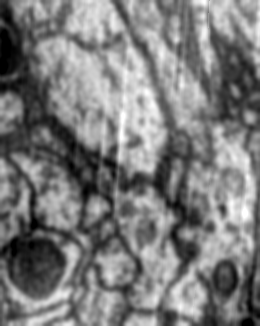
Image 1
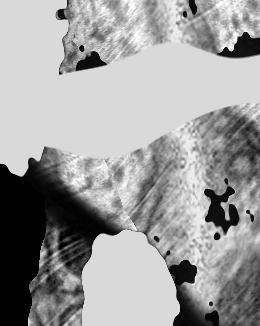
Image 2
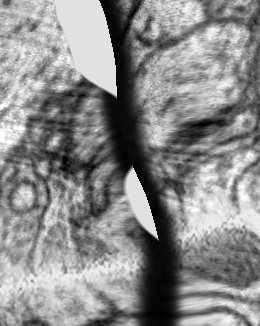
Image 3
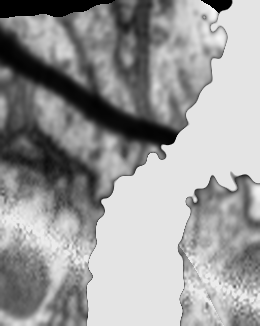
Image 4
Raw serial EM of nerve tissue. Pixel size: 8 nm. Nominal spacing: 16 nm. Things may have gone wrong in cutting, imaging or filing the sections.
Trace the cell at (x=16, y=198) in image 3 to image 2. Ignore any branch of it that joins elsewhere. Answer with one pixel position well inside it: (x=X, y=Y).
(x=242, y=166)

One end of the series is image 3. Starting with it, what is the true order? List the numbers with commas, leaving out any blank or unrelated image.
3, 1, 4, 2

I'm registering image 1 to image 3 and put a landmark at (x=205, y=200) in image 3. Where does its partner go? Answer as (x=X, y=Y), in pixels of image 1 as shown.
(x=60, y=202)

